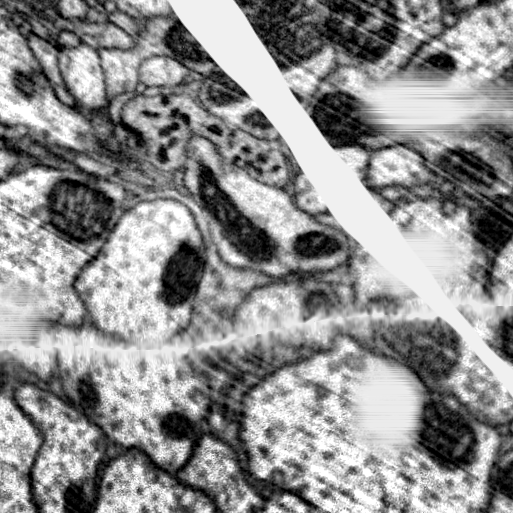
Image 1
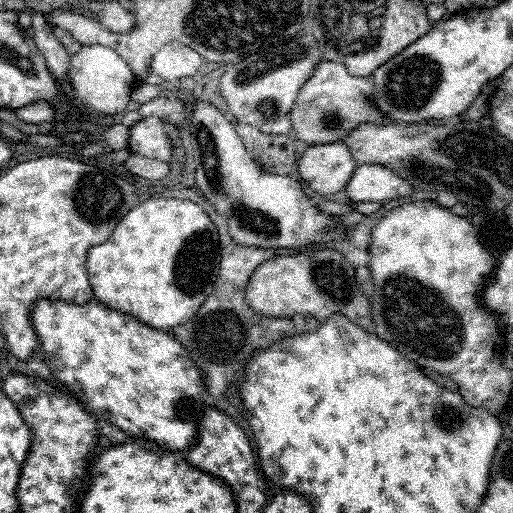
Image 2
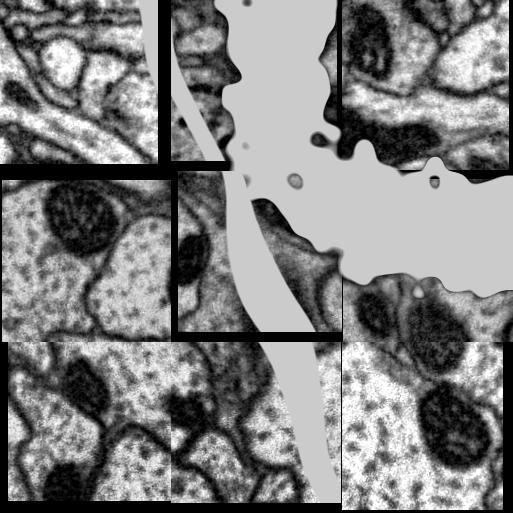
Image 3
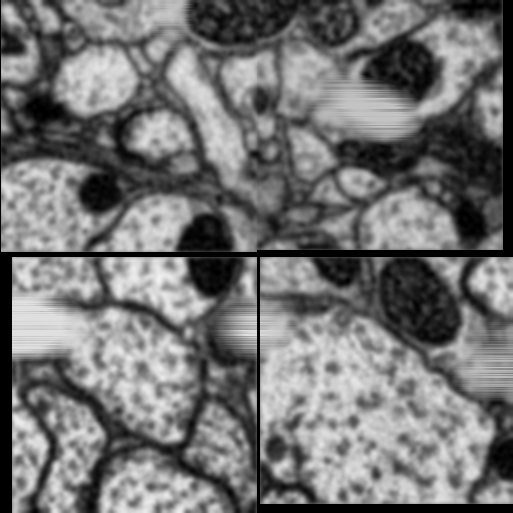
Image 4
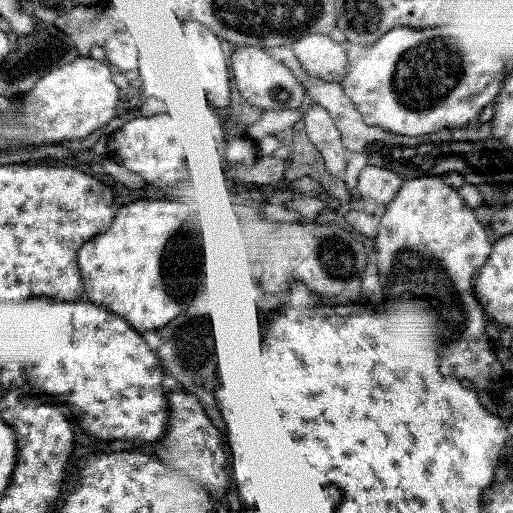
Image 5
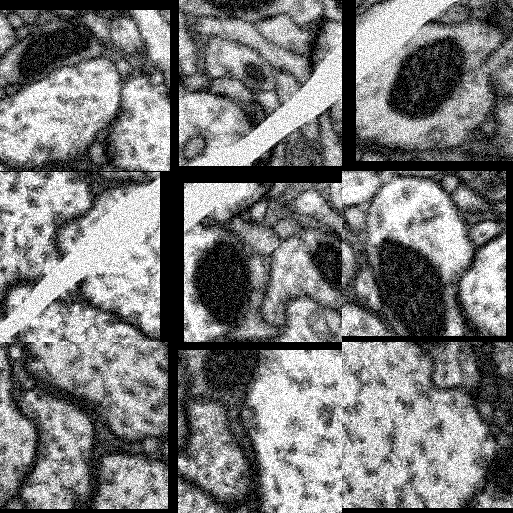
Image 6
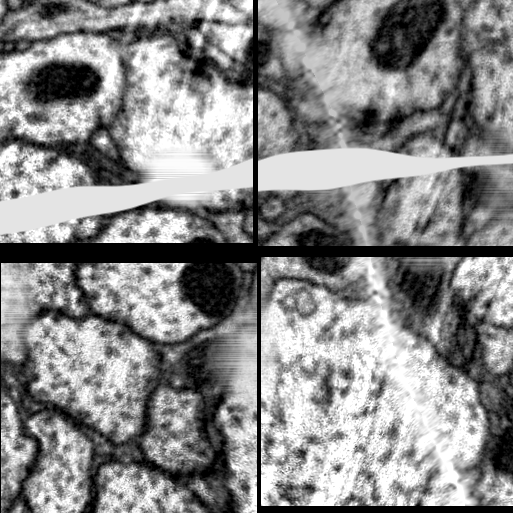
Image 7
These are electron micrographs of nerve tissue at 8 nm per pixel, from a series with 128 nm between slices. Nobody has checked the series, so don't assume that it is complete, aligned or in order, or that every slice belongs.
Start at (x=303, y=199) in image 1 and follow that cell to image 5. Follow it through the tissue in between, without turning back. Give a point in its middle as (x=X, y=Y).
(x=322, y=132)

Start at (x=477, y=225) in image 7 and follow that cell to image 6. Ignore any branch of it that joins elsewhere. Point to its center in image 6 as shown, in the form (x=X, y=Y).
(x=485, y=231)

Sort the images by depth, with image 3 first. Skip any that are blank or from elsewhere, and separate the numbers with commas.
3, 1, 2, 4, 5, 6, 7

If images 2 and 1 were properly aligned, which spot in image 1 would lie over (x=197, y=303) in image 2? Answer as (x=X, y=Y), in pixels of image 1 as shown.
(x=180, y=317)

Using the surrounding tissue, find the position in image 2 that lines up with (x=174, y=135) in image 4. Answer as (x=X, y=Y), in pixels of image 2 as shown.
(x=175, y=143)

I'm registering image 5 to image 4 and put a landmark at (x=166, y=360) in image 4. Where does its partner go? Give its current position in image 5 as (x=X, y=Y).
(x=137, y=365)

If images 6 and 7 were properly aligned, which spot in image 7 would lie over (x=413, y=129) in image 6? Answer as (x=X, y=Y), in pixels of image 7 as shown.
(x=396, y=88)

